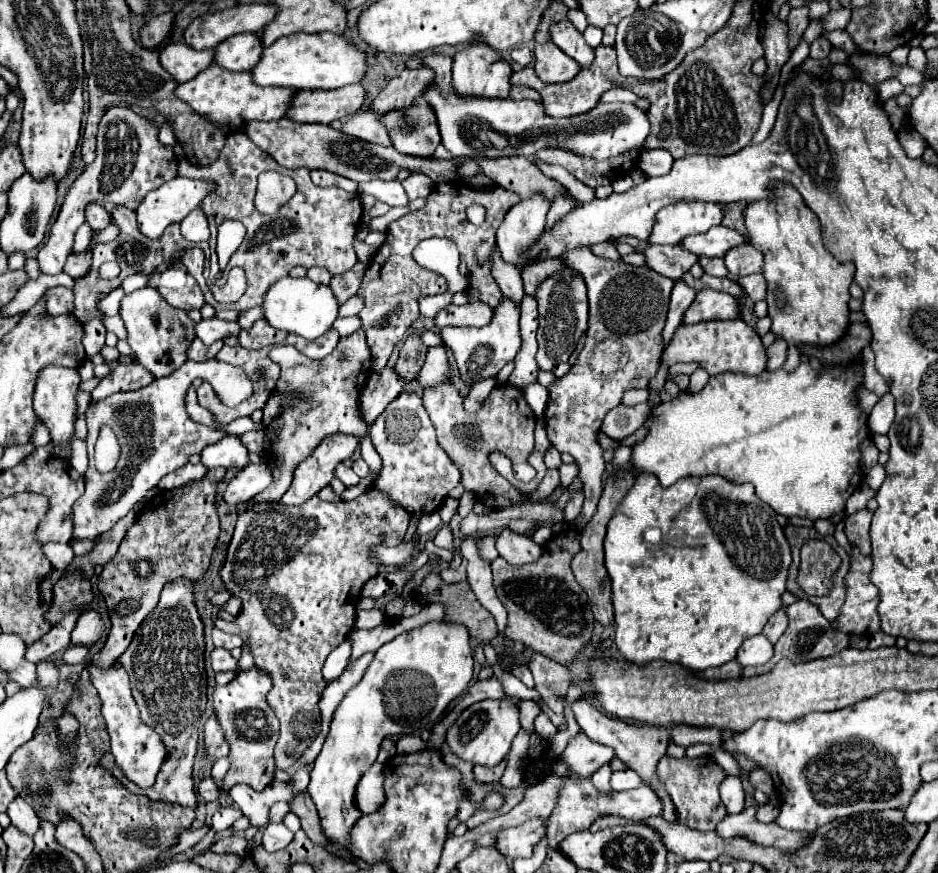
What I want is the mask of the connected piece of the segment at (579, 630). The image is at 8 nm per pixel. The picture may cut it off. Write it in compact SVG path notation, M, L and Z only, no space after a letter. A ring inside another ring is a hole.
M565 527L551 535L551 539L543 545L543 555L529 565L509 565L503 557L497 557L491 563L493 583L509 613L505 635L561 665L569 665L577 659L591 641L595 627L587 593L575 581L571 571L571 559L579 551L579 531Z

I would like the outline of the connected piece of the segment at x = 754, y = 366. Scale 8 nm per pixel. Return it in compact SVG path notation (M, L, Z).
M743 319L709 321L709 323L703 321L703 323L695 323L695 325L679 325L673 335L671 345L665 349L663 361L667 361L667 365L675 365L679 361L683 361L683 363L695 361L711 377L715 377L723 371L759 375L767 369L767 353L761 343L761 337Z

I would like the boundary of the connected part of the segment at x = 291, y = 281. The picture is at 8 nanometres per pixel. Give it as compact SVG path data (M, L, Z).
M283 277L271 283L261 303L263 319L271 327L287 333L297 333L305 339L317 339L319 335L329 331L333 321L337 319L337 309L339 309L339 303L335 301L335 295L331 293L329 285L317 285L309 277L303 277L303 279Z

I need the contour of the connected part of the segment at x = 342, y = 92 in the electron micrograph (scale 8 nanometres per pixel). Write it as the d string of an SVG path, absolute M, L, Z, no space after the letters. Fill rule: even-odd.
M345 85L329 91L297 91L287 107L285 117L299 123L325 123L329 125L335 119L353 115L363 107L365 89L357 85Z

